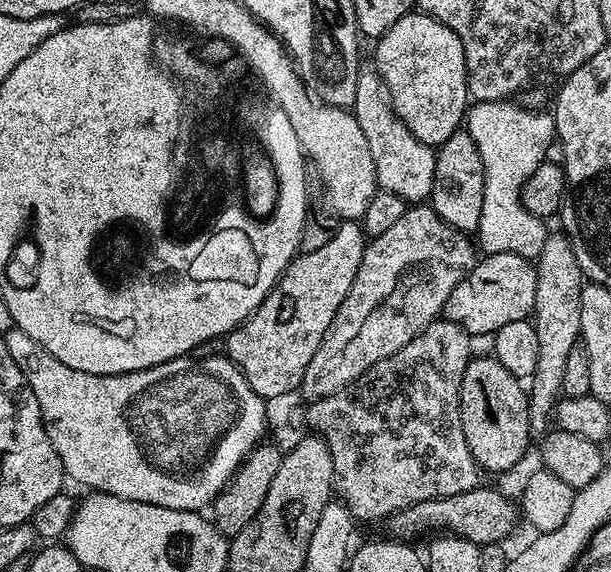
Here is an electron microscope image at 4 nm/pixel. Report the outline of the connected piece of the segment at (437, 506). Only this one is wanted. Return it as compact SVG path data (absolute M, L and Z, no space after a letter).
M479 486L468 490L464 494L456 494L455 496L441 496L435 500L425 500L424 502L416 502L412 506L407 508L401 508L399 512L395 512L393 516L389 517L388 525L390 524L389 535L397 538L403 542L413 541L413 536L421 534L425 528L434 528L437 524L443 524L443 529L449 530L455 536L463 536L468 542L472 542L476 545L484 544L502 544L505 541L505 536L510 536L514 532L514 527L517 526L519 520L520 524L520 512L514 504L505 496L502 492L497 492L494 488L485 488L485 486Z

